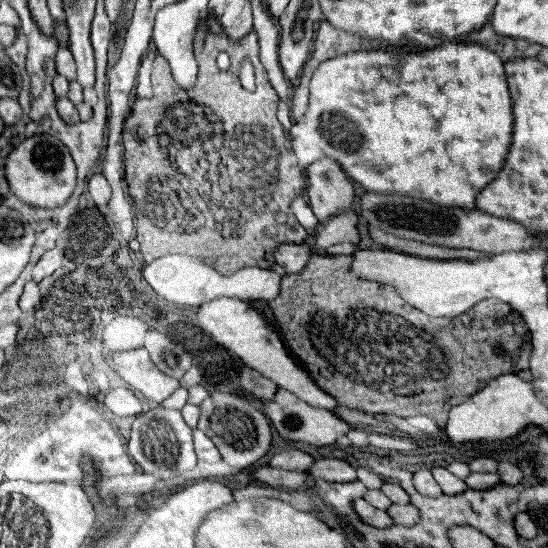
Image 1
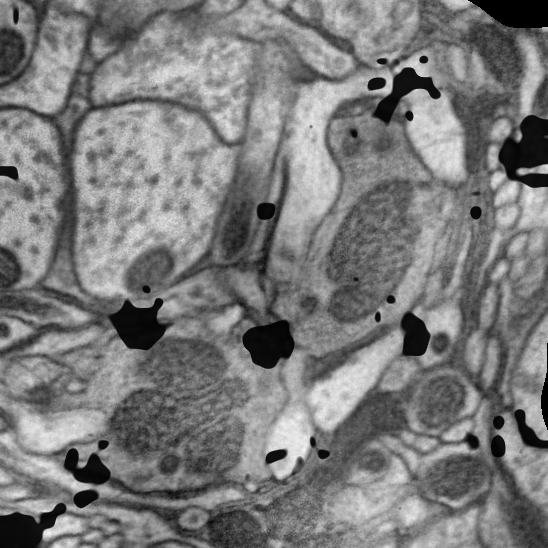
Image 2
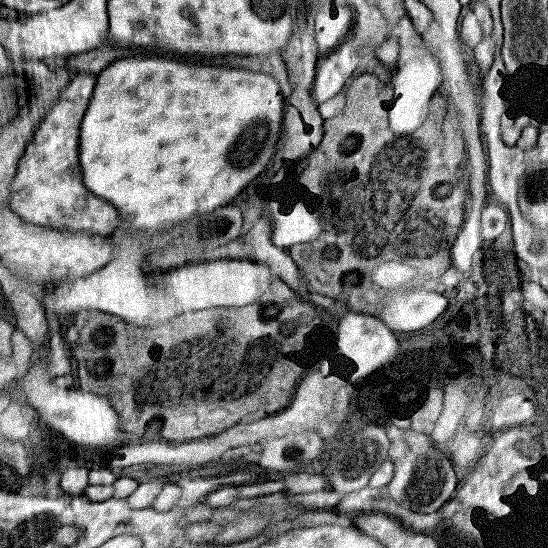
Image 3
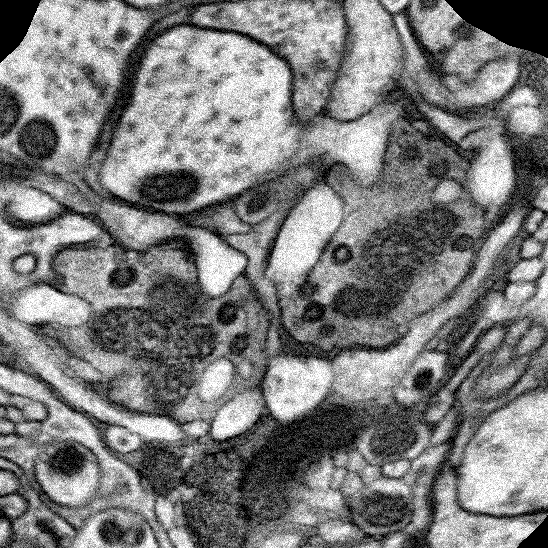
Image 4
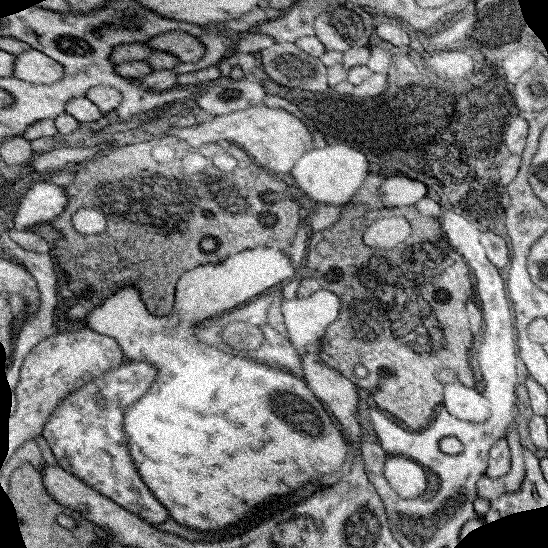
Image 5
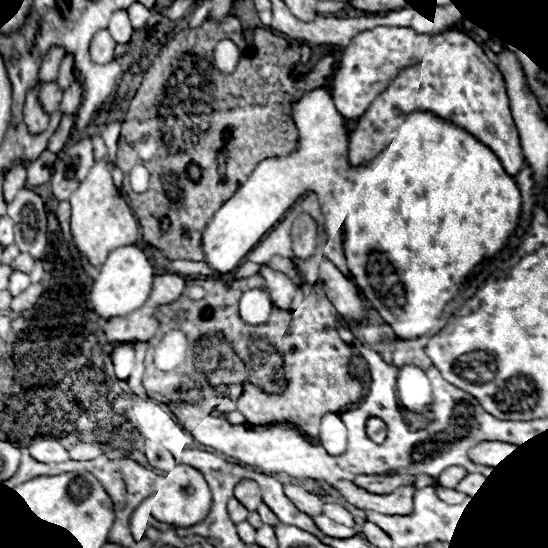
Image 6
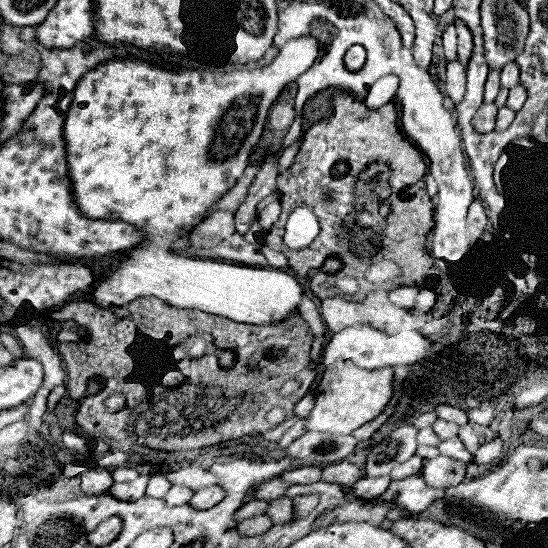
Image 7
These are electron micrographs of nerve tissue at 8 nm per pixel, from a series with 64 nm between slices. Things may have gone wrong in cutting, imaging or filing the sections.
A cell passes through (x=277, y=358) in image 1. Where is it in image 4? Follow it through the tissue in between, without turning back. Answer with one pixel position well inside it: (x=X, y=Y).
(x=293, y=387)

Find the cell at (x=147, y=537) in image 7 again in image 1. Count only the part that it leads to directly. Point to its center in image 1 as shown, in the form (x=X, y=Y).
(x=469, y=543)

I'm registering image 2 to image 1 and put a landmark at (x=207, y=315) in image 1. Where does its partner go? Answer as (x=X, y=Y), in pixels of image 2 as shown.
(x=326, y=420)

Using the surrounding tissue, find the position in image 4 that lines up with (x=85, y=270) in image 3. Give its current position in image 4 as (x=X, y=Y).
(x=361, y=107)

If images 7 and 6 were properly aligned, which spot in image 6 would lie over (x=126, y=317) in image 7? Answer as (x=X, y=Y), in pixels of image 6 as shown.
(x=286, y=116)

